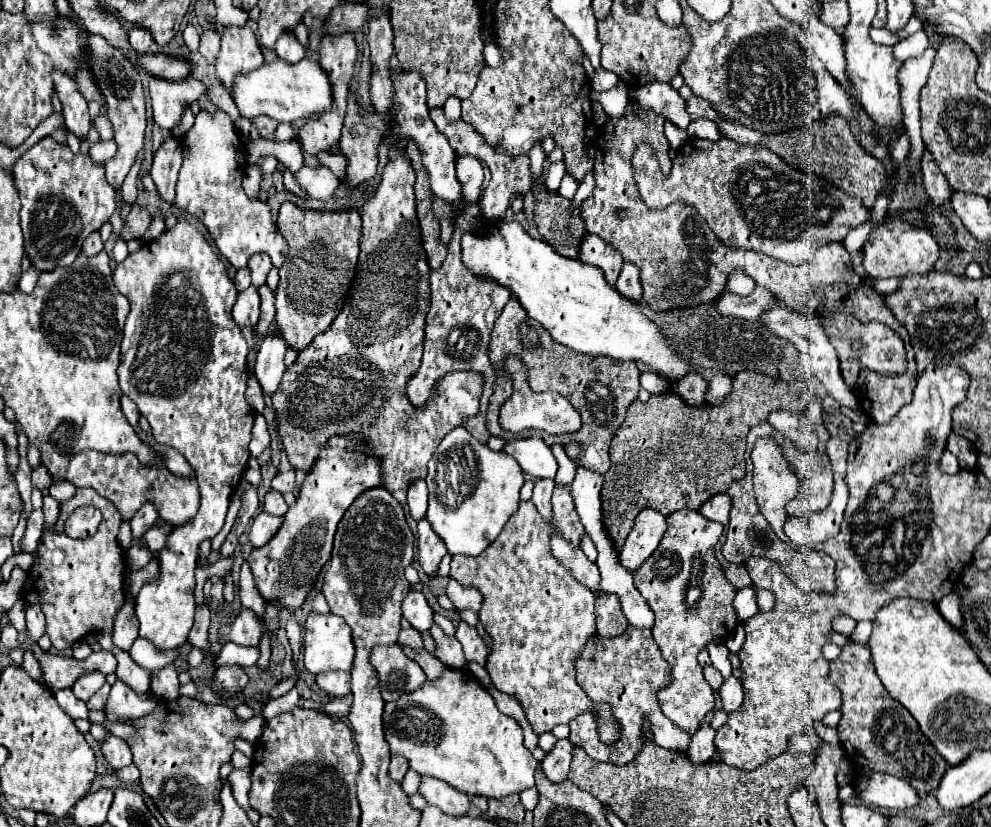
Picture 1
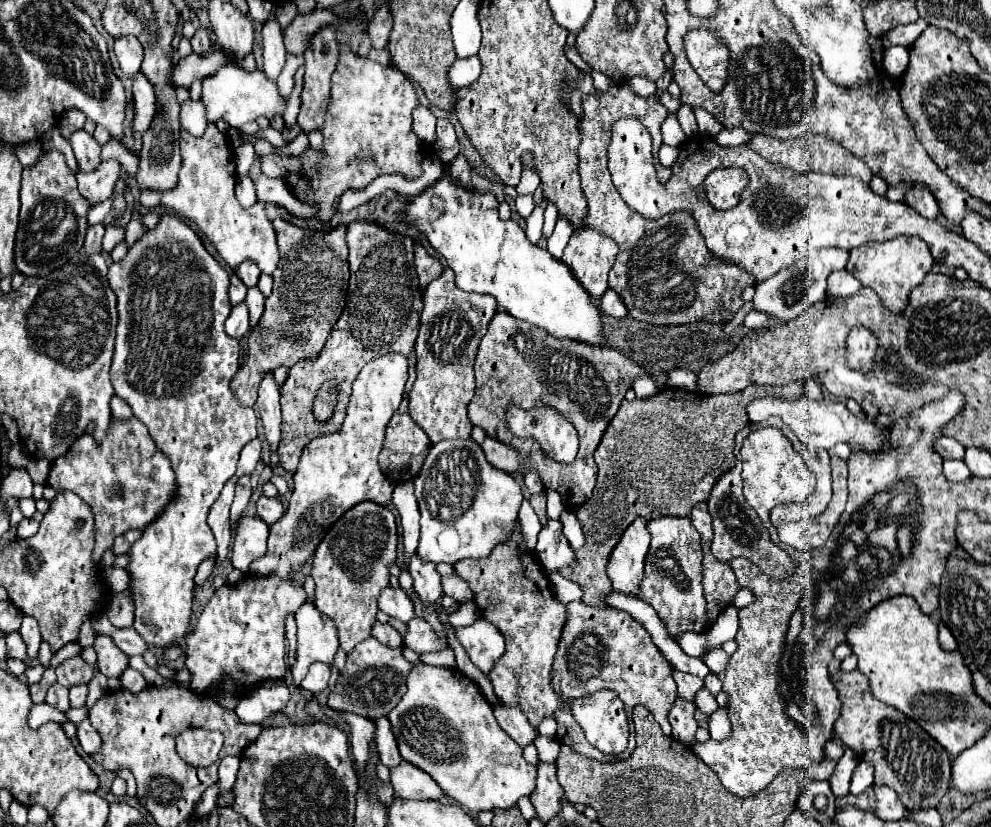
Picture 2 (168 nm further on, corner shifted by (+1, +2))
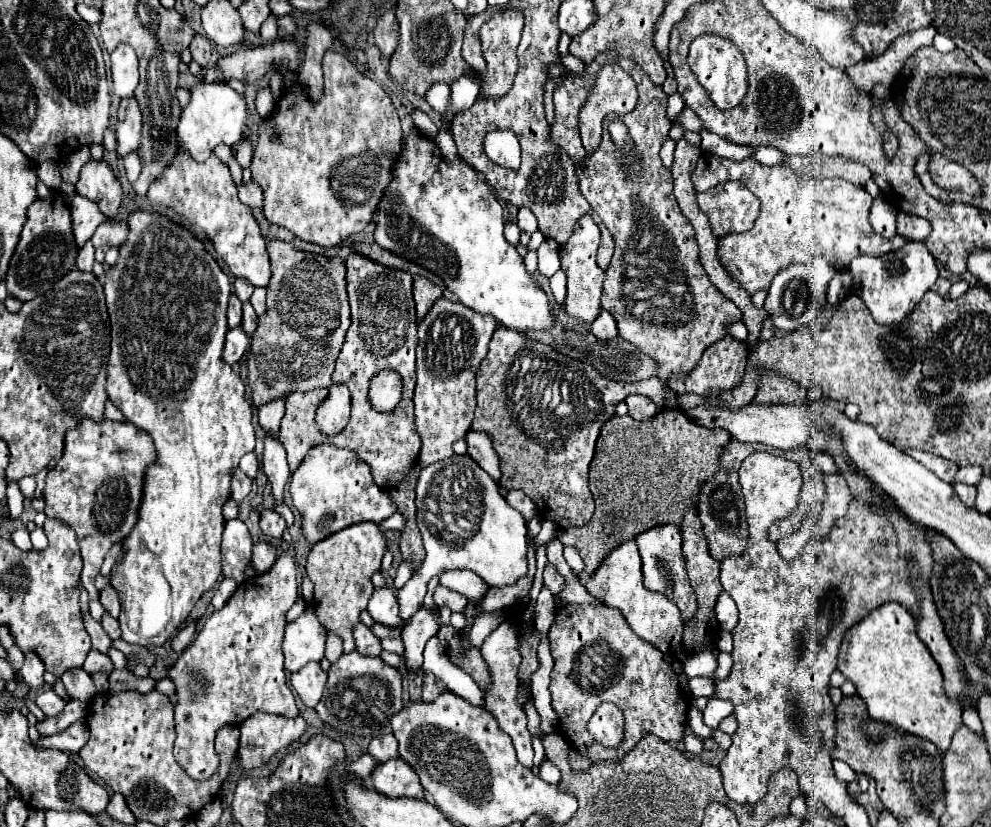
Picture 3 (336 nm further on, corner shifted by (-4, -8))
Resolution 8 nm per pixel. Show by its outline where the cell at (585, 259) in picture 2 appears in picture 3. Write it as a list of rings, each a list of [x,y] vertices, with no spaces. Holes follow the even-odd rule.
[[[590,215],[580,217],[574,223],[574,233],[570,235],[568,243],[560,247],[560,269],[566,273],[566,299],[564,299],[564,311],[578,321],[592,323],[600,313],[600,295],[602,295],[602,281],[606,277],[606,271],[602,271],[596,265],[596,249],[600,243],[600,229],[592,221]]]

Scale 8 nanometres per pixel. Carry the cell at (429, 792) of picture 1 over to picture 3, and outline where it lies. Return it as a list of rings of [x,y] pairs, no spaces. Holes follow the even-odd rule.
[[[390,759],[386,763],[378,763],[374,767],[372,781],[374,789],[388,797],[418,797],[418,799],[424,797],[418,775],[402,759]]]

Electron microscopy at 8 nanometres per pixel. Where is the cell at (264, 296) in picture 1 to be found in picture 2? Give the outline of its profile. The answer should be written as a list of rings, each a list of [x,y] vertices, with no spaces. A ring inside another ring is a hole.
[[[251,287],[247,291],[247,299],[245,299],[247,307],[249,307],[249,321],[251,321],[251,327],[257,327],[263,311],[265,311],[265,297],[261,295],[259,287]]]

